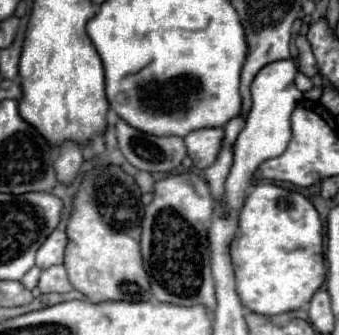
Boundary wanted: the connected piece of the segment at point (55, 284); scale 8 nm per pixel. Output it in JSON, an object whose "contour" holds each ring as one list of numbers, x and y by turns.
{"contour":[[54,265,42,271,40,283,38,283,42,293,66,293,72,291,72,285,68,281,64,265]]}

